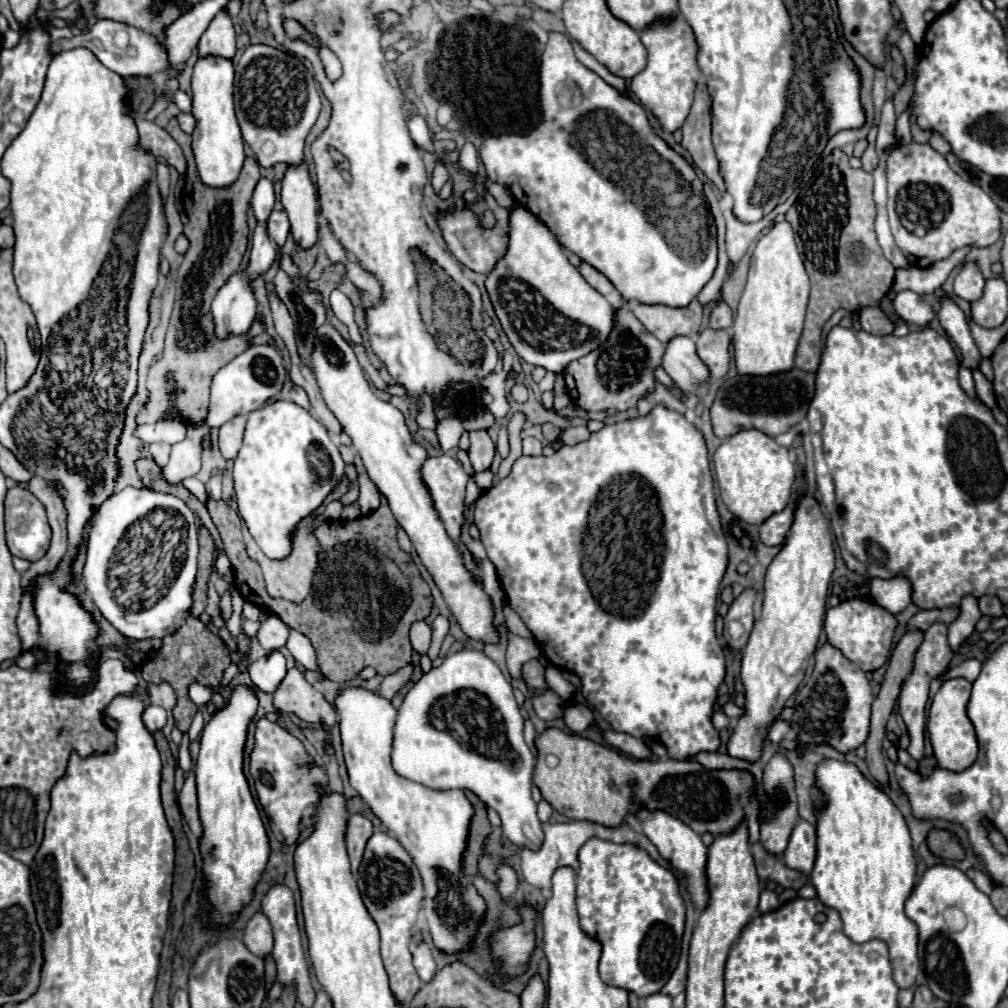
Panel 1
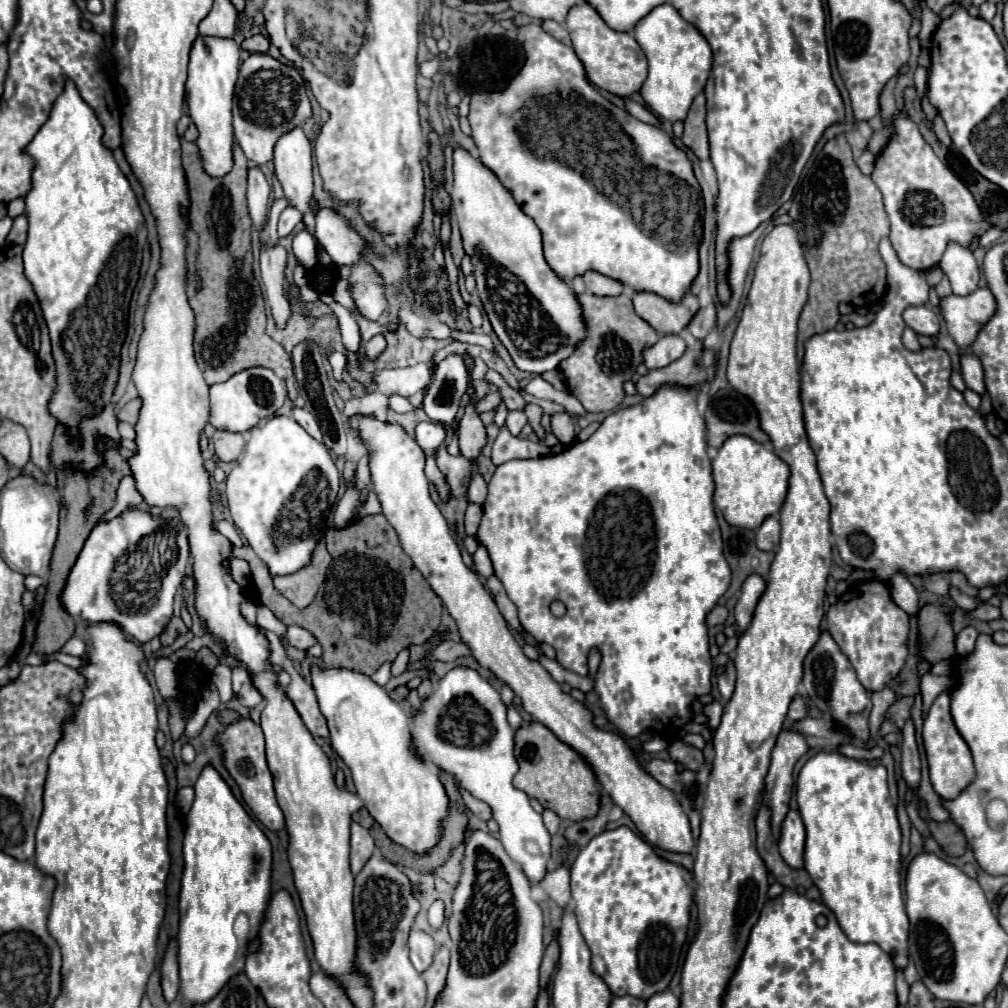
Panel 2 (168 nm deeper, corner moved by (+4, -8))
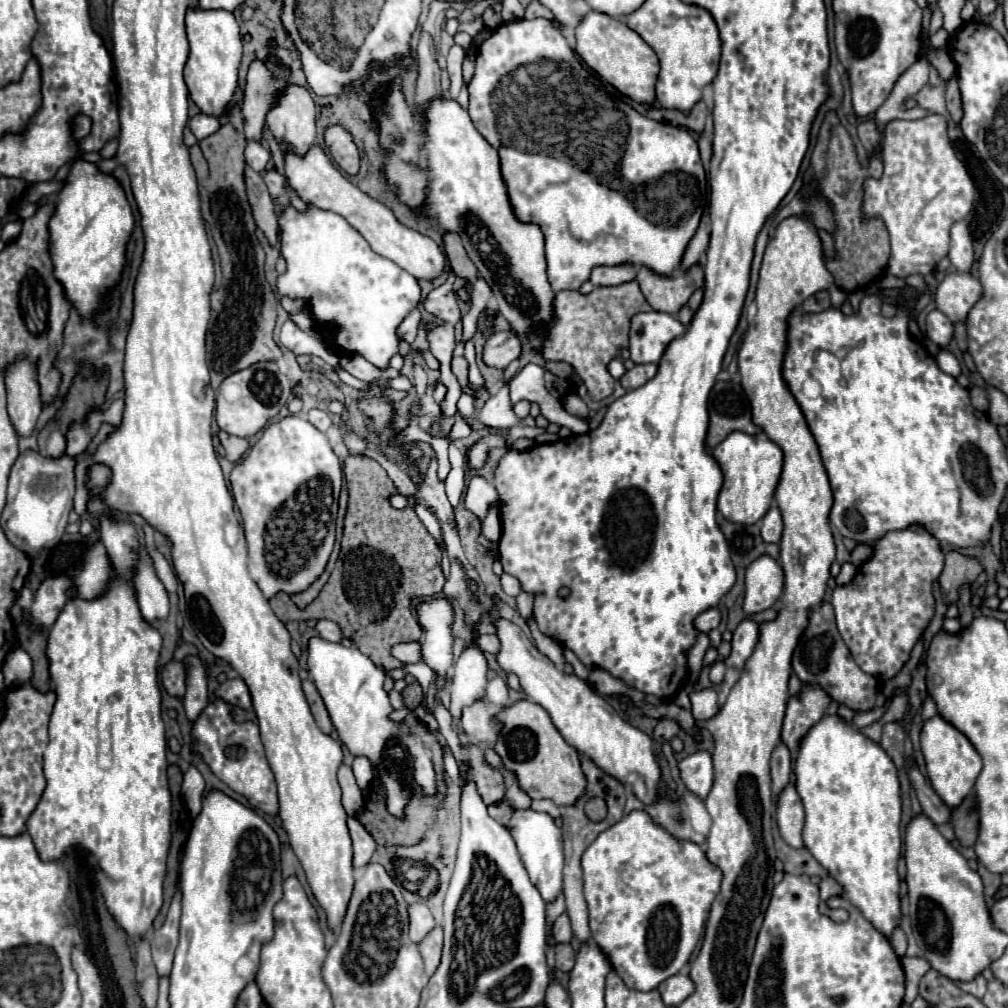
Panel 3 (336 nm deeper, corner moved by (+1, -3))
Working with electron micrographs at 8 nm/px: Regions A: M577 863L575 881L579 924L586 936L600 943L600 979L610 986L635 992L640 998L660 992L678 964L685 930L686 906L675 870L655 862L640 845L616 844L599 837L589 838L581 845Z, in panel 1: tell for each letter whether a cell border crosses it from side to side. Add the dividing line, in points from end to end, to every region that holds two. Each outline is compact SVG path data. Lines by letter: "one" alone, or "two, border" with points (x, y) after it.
A: one

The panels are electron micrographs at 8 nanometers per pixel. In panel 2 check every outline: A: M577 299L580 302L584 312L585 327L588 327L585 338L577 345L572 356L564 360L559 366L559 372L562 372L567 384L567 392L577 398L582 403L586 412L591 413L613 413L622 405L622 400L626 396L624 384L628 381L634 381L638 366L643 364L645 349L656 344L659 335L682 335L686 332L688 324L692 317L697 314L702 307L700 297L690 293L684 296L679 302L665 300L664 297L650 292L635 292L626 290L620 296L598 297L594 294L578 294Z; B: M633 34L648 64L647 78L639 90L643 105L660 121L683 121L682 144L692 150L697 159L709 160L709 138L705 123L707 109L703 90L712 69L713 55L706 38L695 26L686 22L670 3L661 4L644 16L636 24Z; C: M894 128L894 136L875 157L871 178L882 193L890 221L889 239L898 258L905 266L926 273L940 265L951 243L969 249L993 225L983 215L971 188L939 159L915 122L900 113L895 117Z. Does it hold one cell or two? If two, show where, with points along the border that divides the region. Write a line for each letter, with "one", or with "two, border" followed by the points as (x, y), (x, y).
A: two, border (632, 293), (634, 311), (659, 334)
B: two, border (702, 93), (699, 92), (693, 98), (683, 121)
C: one

